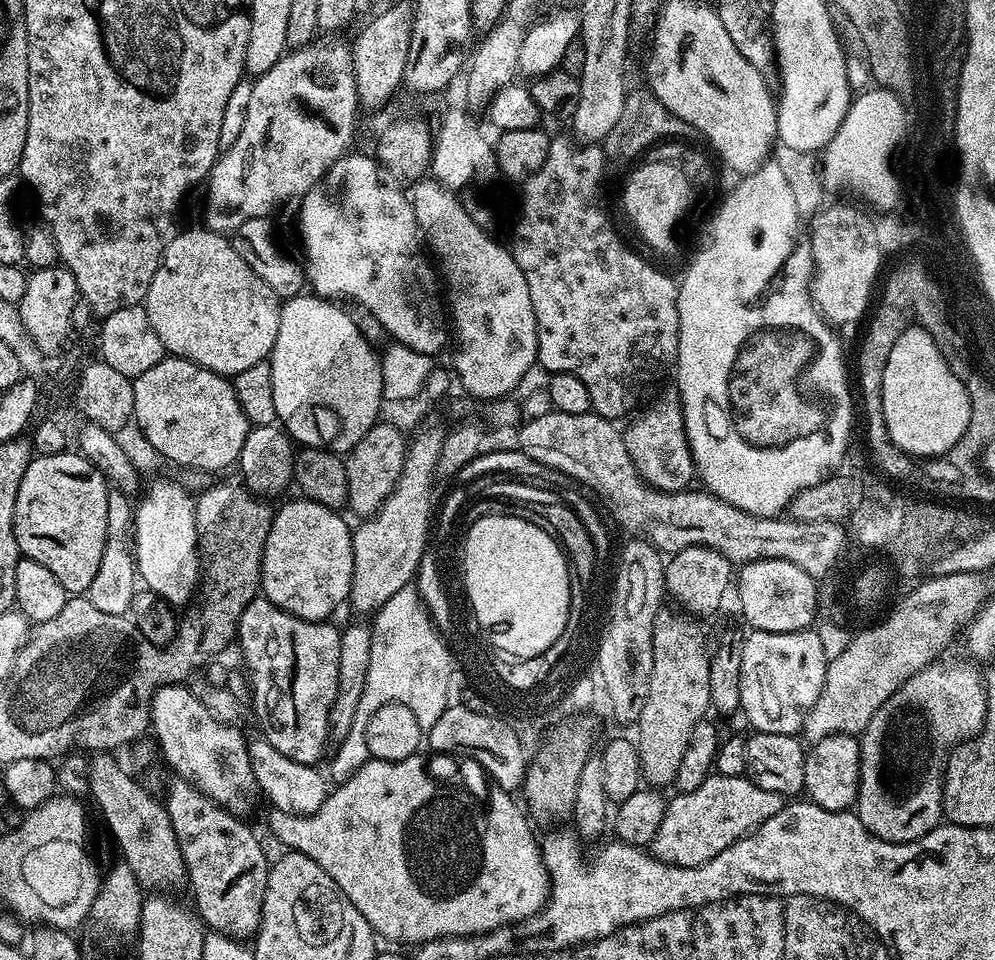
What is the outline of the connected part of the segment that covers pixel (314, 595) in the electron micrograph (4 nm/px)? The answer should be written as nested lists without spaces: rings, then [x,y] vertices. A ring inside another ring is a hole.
[[[297,498],[289,504],[282,505],[280,509],[275,509],[272,525],[266,534],[260,571],[262,594],[270,602],[274,602],[274,606],[289,612],[291,616],[297,616],[300,620],[324,622],[331,617],[328,615],[340,603],[343,605],[347,601],[354,570],[353,529],[350,524],[348,528],[347,522],[340,515],[335,508],[327,508],[318,502],[303,498]]]

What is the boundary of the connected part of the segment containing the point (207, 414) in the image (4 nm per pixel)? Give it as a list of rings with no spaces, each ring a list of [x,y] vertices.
[[[165,355],[158,366],[150,366],[146,374],[132,380],[134,390],[134,424],[140,427],[144,440],[160,456],[165,456],[172,464],[181,464],[184,468],[201,468],[204,472],[216,472],[219,468],[228,468],[237,463],[242,454],[250,425],[238,398],[232,389],[229,377],[206,370],[181,356]]]

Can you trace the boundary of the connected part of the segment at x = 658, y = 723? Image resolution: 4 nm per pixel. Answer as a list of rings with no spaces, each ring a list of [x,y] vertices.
[[[683,615],[666,616],[657,619],[656,629],[652,631],[654,666],[650,670],[646,706],[642,706],[642,714],[634,724],[640,775],[652,786],[671,785],[675,781],[694,726],[710,712],[710,652],[704,649],[704,636],[696,625],[699,623]]]

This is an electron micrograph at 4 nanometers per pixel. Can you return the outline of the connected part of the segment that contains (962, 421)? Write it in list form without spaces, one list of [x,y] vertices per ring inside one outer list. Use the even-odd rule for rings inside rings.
[[[909,326],[894,342],[890,358],[886,361],[886,370],[882,374],[882,410],[884,411],[884,428],[888,439],[897,444],[899,451],[916,458],[943,457],[962,438],[970,422],[970,398],[964,384],[951,373],[946,358],[939,352],[934,338],[924,327]]]

